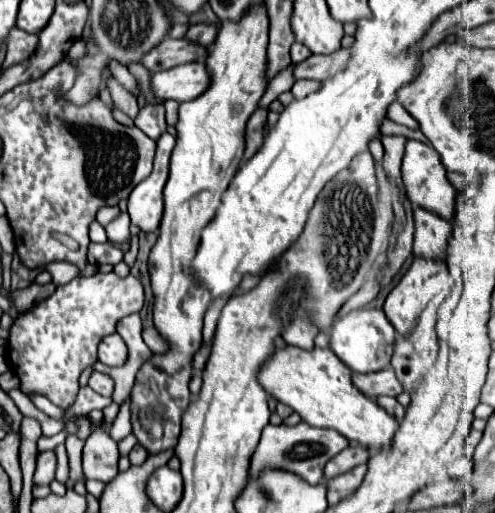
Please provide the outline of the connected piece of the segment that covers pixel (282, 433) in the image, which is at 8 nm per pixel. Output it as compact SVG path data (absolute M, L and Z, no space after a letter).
M301 422L297 426L265 426L261 442L251 458L251 478L259 478L261 472L265 468L271 470L285 470L285 472L293 472L299 478L303 478L309 484L319 484L323 478L323 466L341 450L345 450L349 446L349 440L345 436L341 436L335 430L327 430L327 428L315 428L309 426L307 422Z

